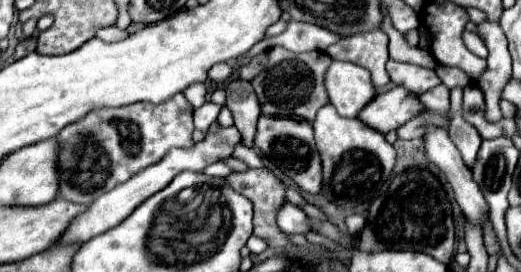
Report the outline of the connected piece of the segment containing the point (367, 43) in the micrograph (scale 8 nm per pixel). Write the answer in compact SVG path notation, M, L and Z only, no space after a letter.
M382 30L374 32L358 32L352 36L342 38L340 42L332 44L326 54L332 60L348 60L352 64L358 64L372 74L372 84L376 88L382 88L390 82L390 76L386 72L388 62L388 36Z

